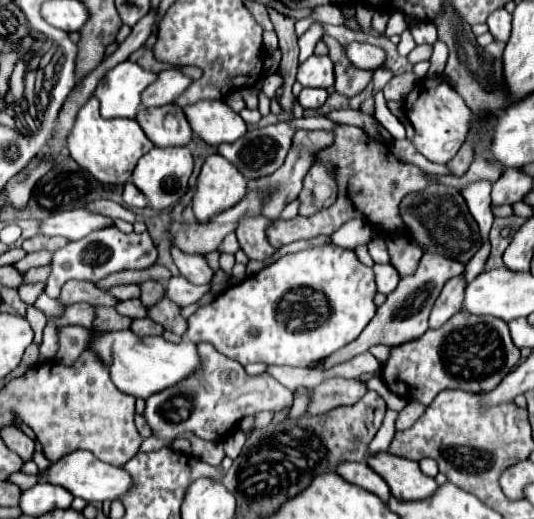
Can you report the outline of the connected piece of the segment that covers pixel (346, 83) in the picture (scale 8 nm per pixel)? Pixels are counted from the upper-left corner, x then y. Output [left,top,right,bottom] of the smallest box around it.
[324,35,373,96]

